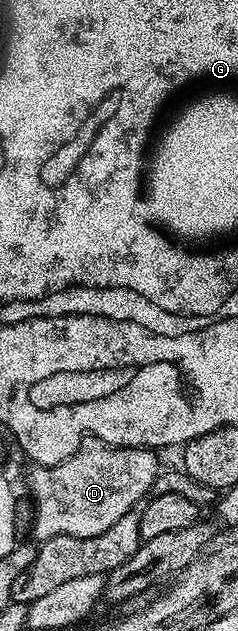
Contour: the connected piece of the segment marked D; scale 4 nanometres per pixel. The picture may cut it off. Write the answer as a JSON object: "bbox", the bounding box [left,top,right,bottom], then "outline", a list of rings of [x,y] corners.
{"bbox":[32,446,161,541],"outline":[[[84,446],[59,464],[32,467],[36,541],[54,536],[93,538],[109,530],[113,522],[132,512],[150,493],[153,482],[161,474],[159,460],[155,457],[158,455],[150,448],[94,447]]]}

